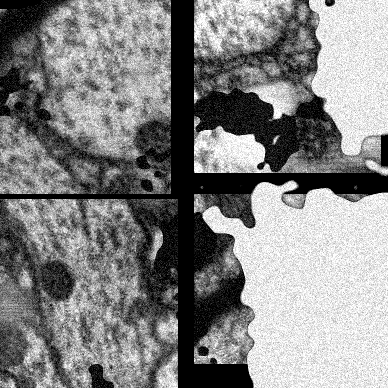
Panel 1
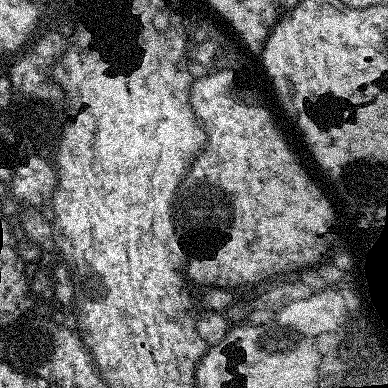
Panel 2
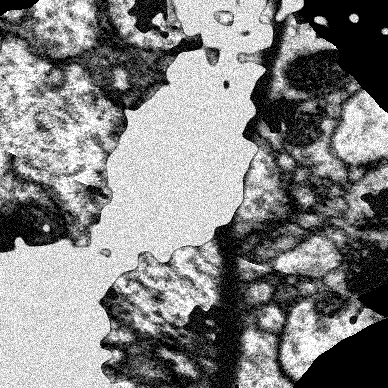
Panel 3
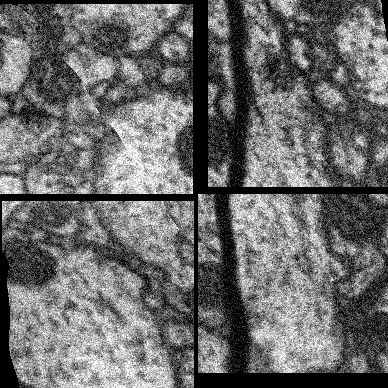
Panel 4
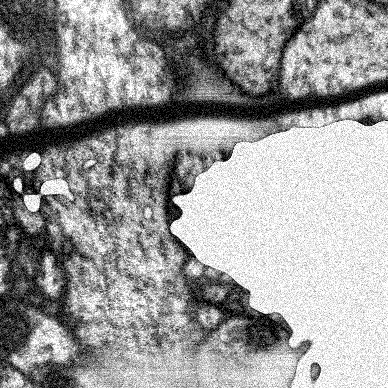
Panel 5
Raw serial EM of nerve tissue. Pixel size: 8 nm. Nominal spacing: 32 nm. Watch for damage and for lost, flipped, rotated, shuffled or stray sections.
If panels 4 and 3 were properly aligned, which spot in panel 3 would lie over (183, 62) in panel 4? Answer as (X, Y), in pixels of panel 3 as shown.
(258, 308)

